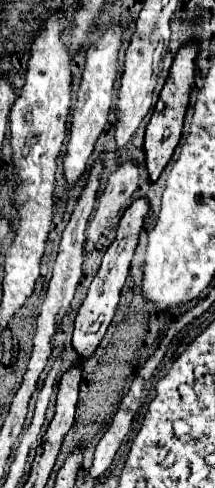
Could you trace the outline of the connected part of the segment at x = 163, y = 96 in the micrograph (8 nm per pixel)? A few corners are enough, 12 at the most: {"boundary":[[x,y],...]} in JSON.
{"boundary":[[196,43],[170,69],[144,137],[150,181],[180,141]]}

